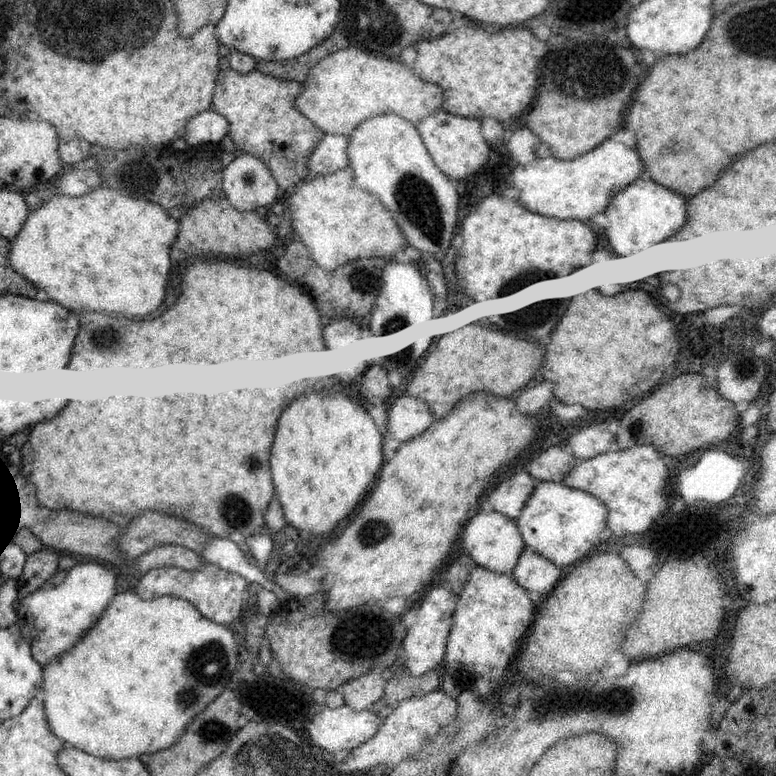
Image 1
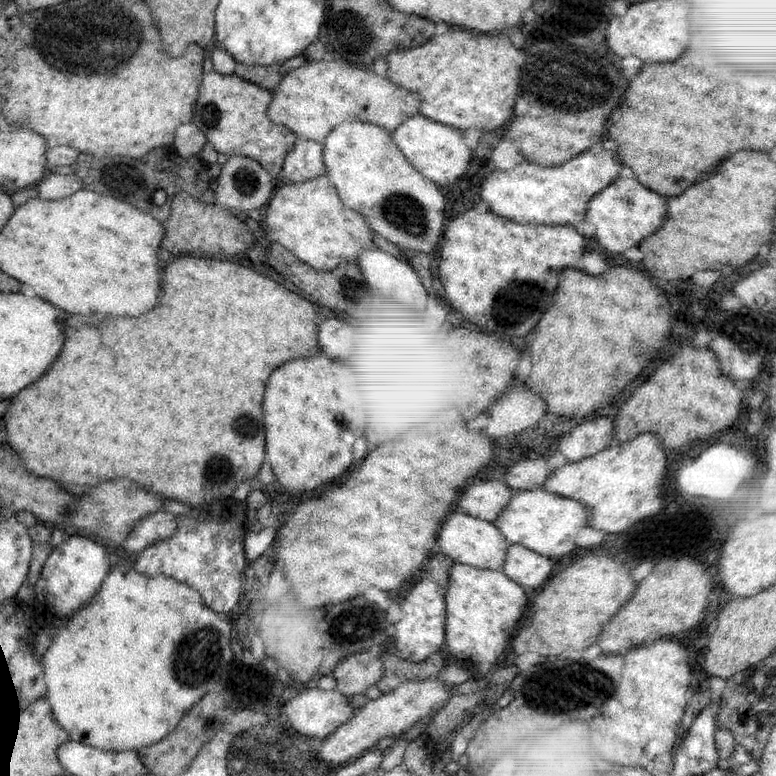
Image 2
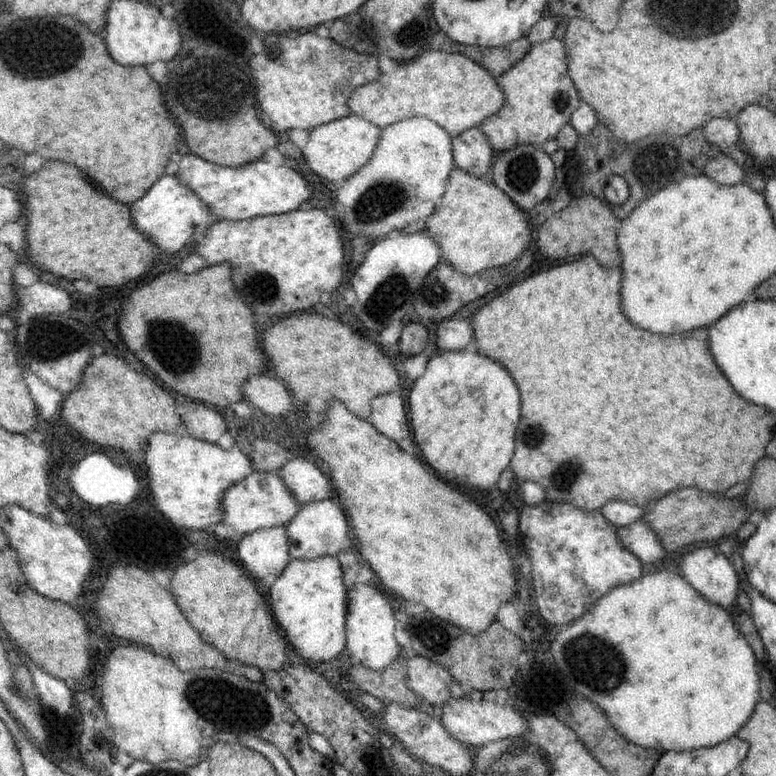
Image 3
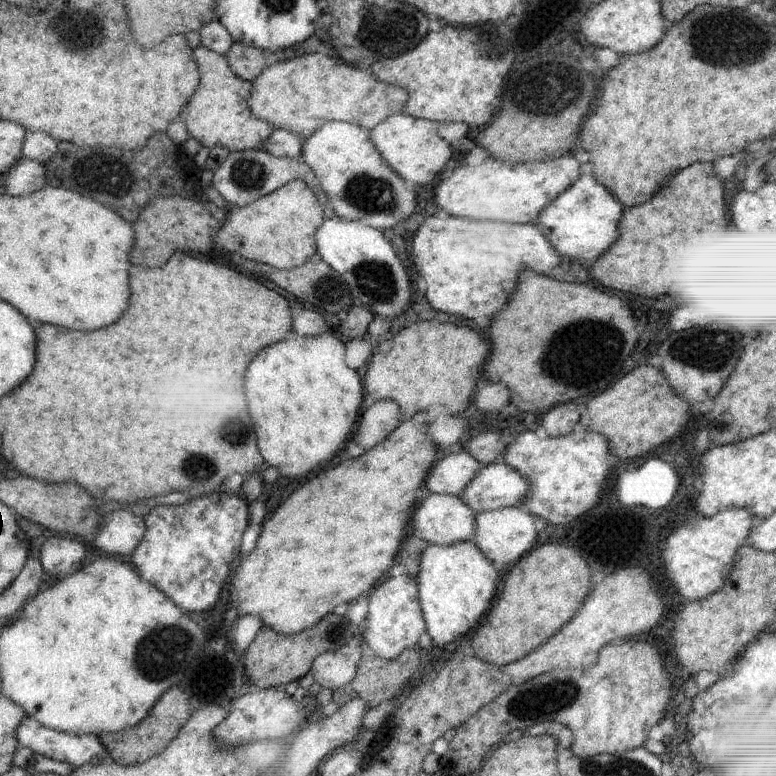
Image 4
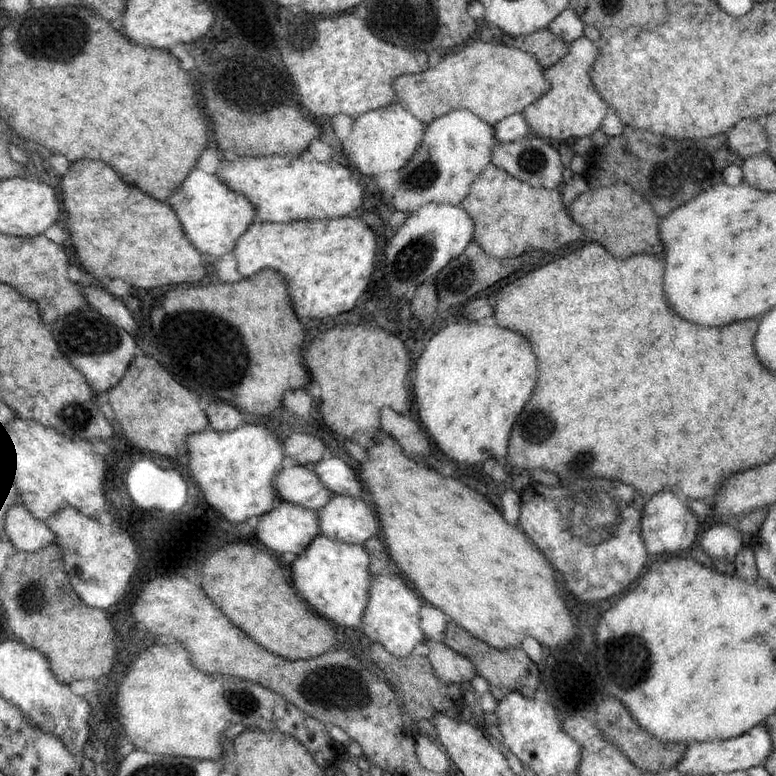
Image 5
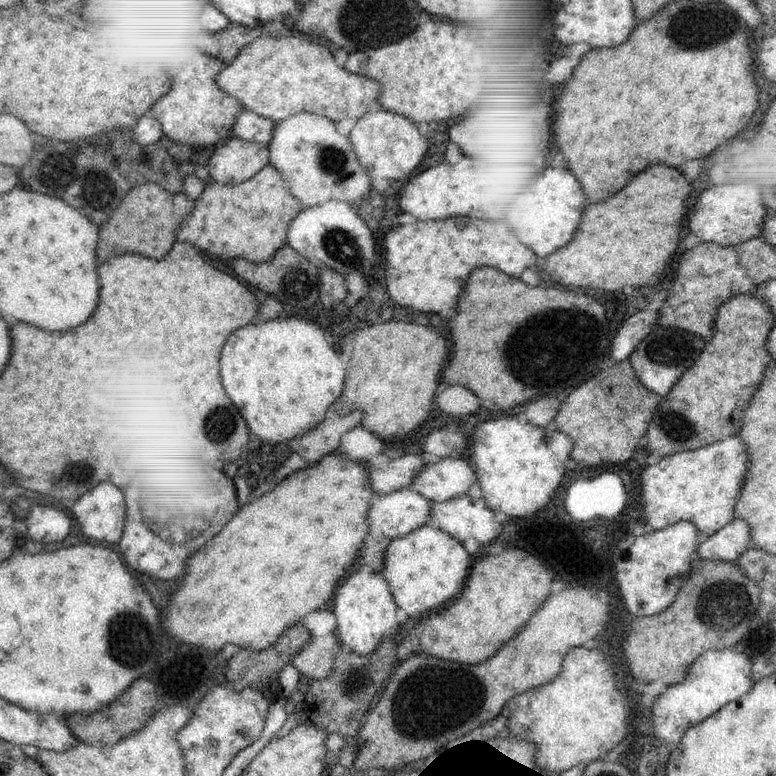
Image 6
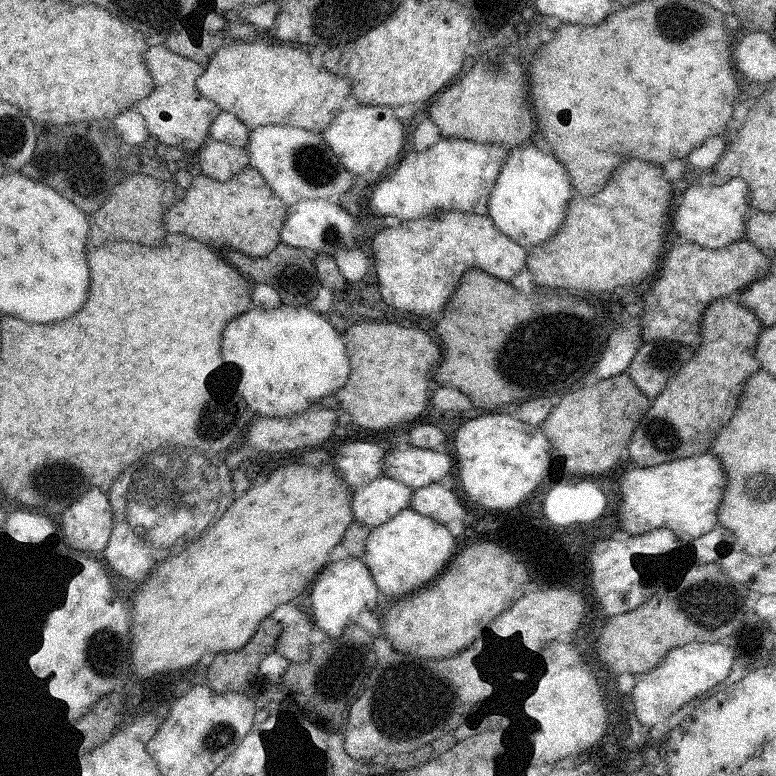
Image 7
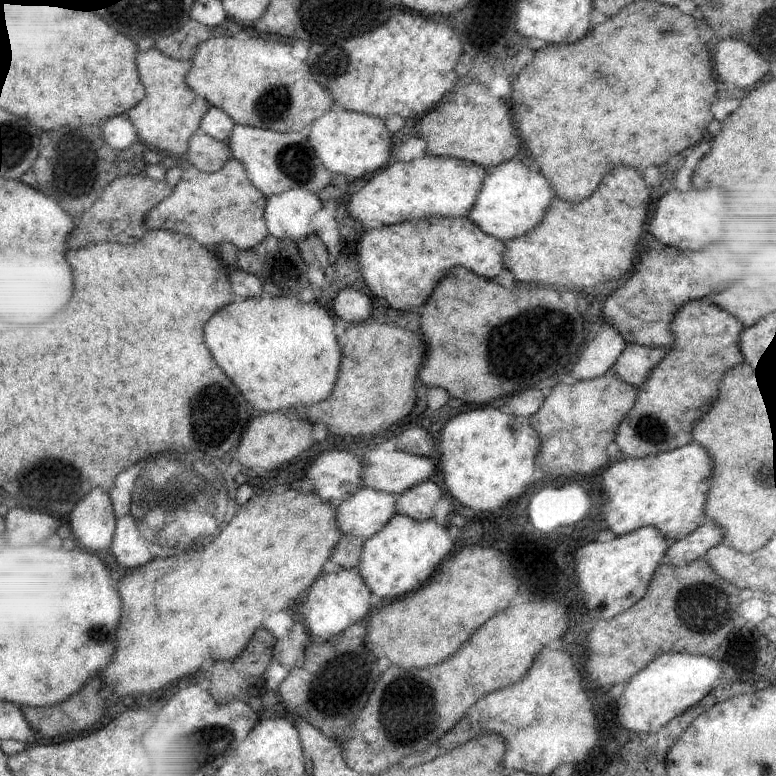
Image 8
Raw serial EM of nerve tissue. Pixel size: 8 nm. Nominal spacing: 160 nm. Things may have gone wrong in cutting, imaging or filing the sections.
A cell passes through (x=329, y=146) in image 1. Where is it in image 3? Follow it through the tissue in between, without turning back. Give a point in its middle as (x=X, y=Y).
(x=473, y=153)

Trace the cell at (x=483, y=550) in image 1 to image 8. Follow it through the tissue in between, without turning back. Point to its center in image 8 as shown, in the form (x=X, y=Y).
(x=361, y=516)

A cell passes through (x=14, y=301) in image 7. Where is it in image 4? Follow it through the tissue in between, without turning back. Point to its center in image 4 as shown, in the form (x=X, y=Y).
(x=61, y=258)

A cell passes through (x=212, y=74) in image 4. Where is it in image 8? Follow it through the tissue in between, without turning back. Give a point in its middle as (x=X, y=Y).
(x=170, y=114)

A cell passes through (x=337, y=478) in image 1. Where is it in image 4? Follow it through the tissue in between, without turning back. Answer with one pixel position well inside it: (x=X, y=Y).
(x=304, y=400)

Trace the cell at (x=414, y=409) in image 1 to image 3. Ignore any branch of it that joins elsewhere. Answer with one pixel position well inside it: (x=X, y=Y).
(x=387, y=414)

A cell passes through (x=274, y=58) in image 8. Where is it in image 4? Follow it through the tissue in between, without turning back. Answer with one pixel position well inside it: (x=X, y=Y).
(x=300, y=95)

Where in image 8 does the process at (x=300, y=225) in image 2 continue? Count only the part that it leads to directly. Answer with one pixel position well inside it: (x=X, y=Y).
(x=219, y=208)

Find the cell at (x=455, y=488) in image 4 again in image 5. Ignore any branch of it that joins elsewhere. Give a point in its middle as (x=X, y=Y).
(x=338, y=477)

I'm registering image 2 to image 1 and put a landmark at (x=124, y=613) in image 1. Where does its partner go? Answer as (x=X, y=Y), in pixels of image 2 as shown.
(x=127, y=599)

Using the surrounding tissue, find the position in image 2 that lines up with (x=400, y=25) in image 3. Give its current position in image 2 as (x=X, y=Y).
(x=350, y=27)

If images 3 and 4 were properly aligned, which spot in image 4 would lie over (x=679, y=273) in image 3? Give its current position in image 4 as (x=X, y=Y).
(x=83, y=275)

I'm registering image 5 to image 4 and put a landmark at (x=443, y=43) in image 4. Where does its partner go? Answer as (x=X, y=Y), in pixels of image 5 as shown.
(x=341, y=37)

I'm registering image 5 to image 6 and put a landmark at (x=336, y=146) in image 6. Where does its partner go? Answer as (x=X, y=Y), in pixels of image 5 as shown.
(x=449, y=142)

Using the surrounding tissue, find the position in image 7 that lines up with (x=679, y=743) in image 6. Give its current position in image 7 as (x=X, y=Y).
(x=681, y=728)

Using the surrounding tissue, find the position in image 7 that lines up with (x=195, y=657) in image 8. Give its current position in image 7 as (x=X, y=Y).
(x=189, y=659)

